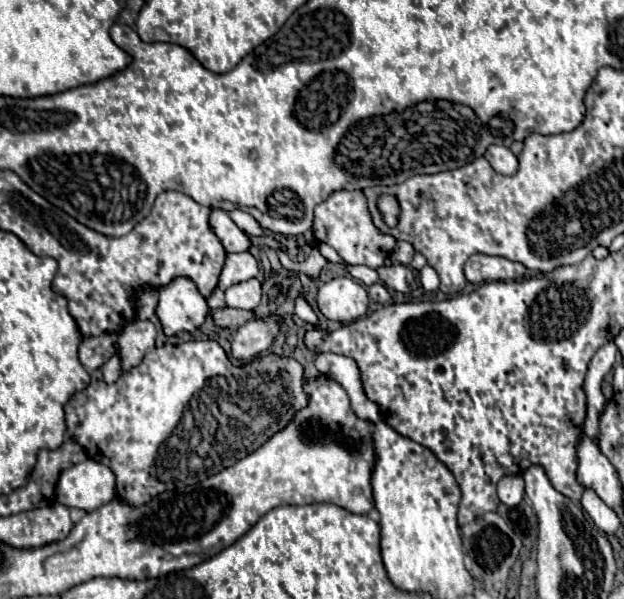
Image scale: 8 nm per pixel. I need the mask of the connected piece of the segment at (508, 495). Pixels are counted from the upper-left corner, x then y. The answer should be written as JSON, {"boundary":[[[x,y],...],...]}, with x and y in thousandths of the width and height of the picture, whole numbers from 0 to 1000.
{"boundary":[[[809,793],[800,806],[796,806],[796,826],[803,833],[803,840],[825,846],[835,840],[841,823],[841,810],[838,810],[838,796],[835,793]]]}

